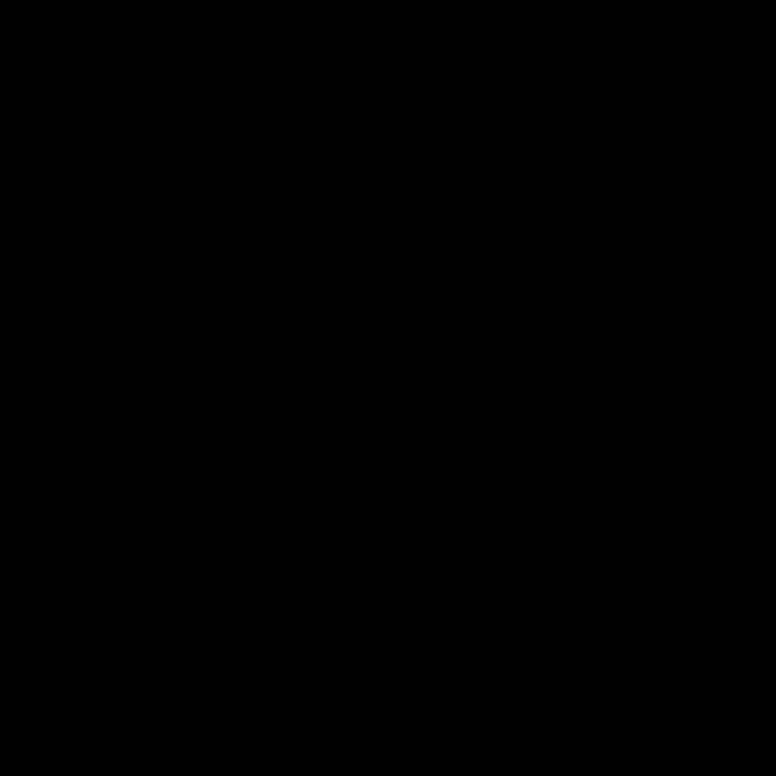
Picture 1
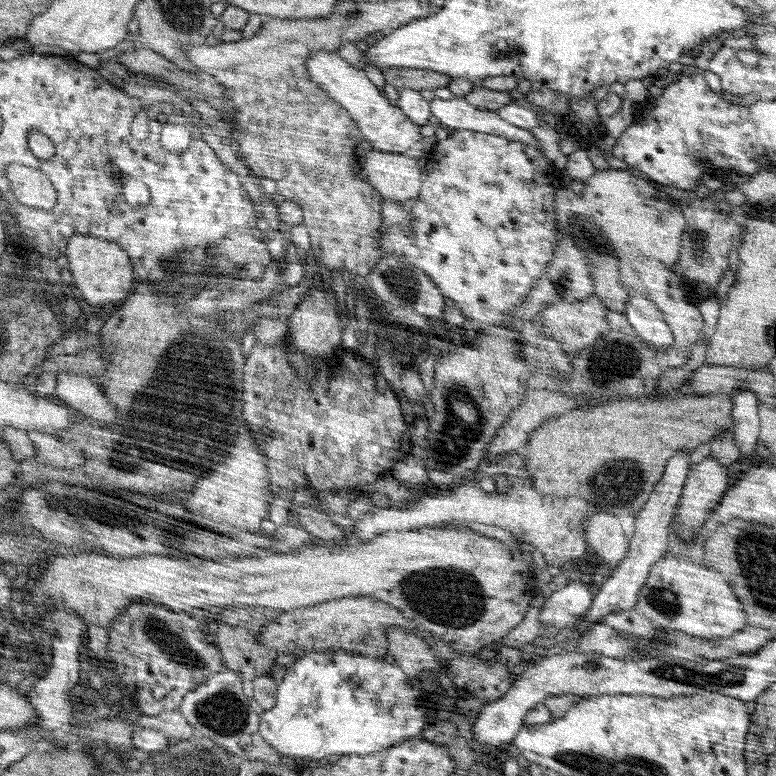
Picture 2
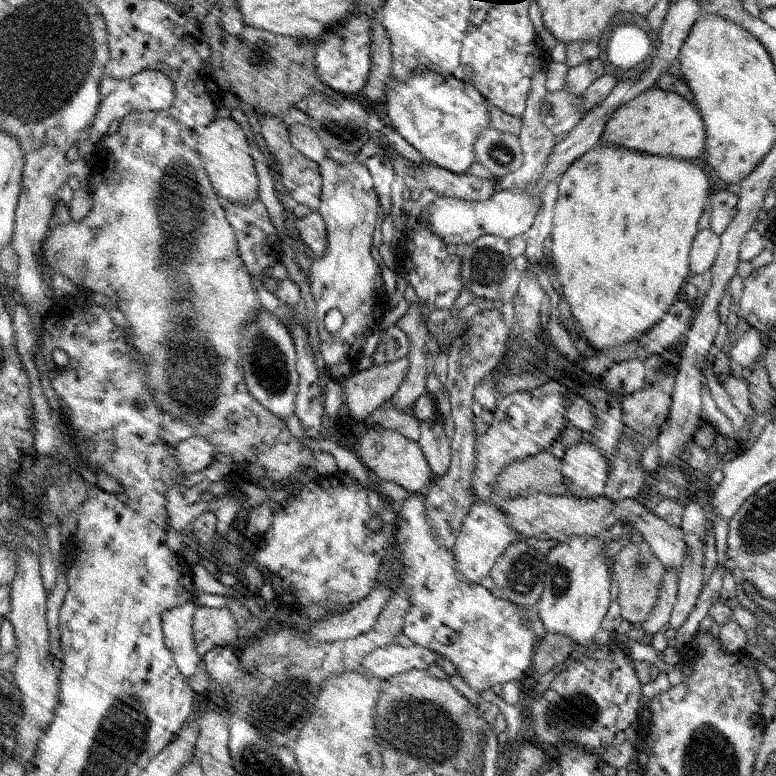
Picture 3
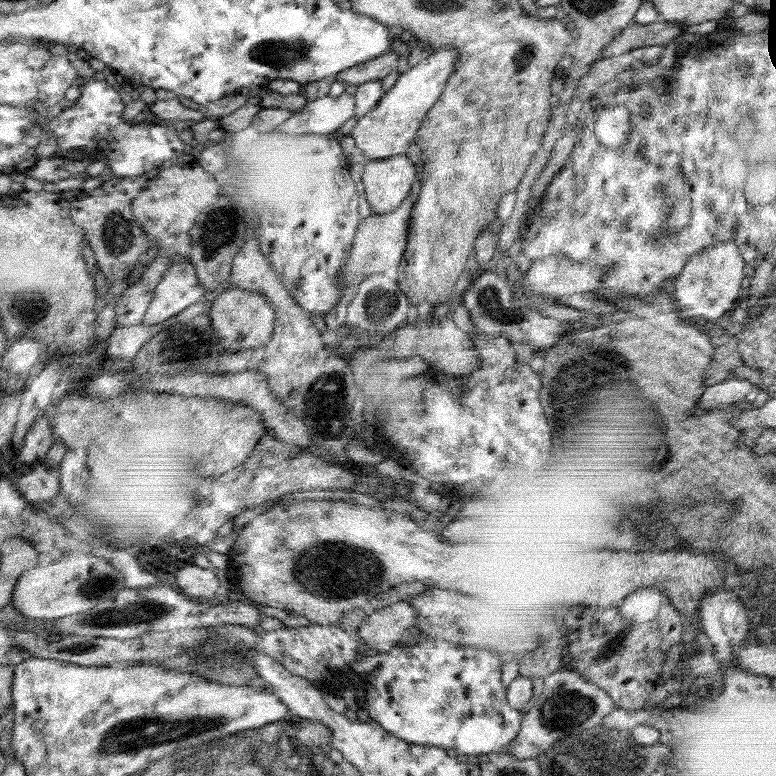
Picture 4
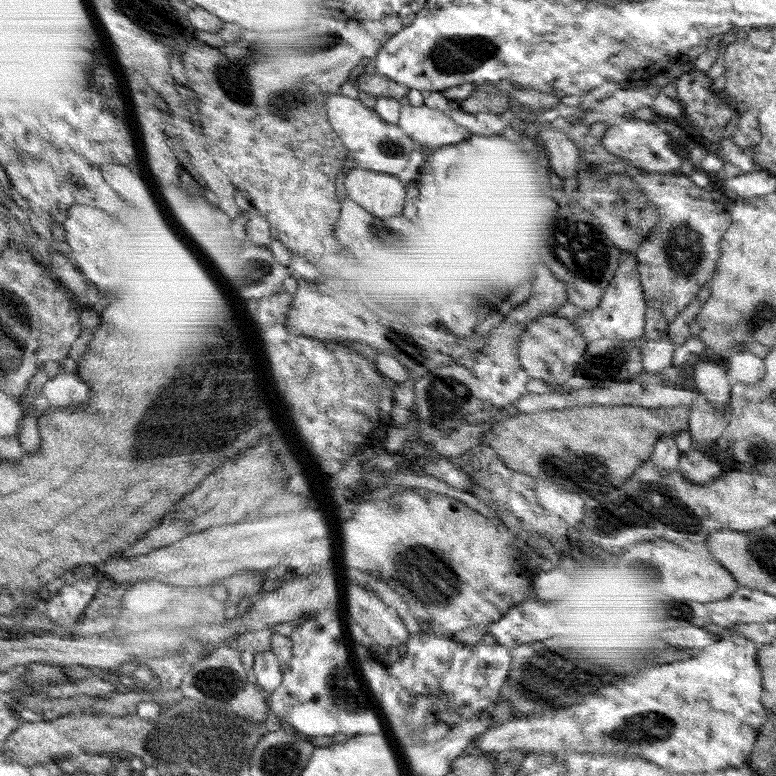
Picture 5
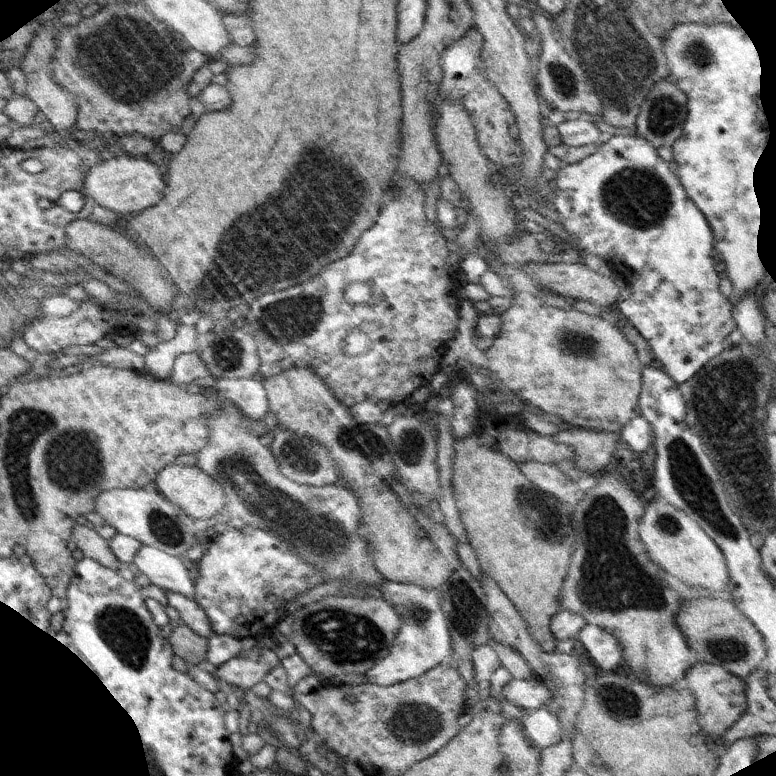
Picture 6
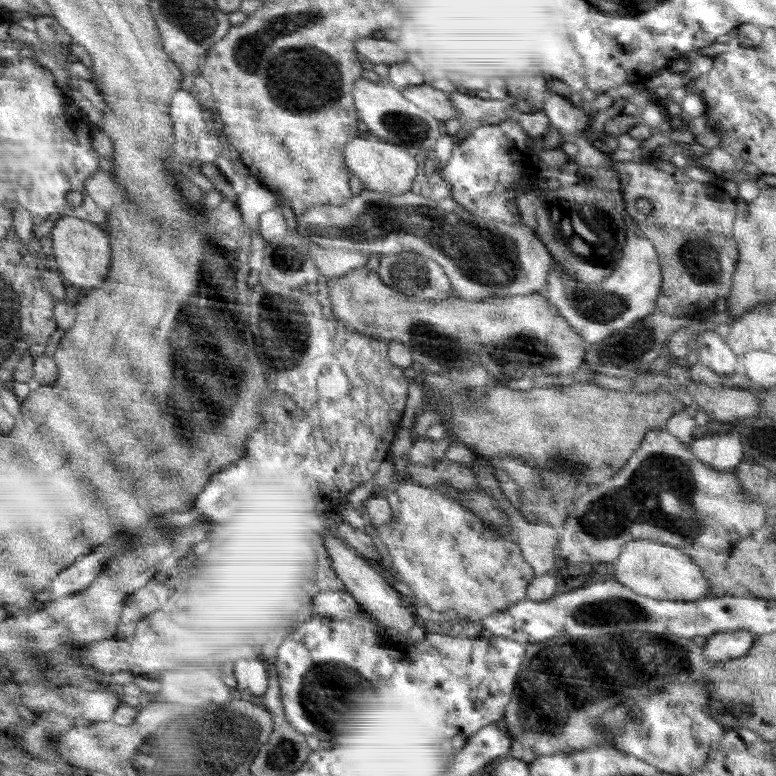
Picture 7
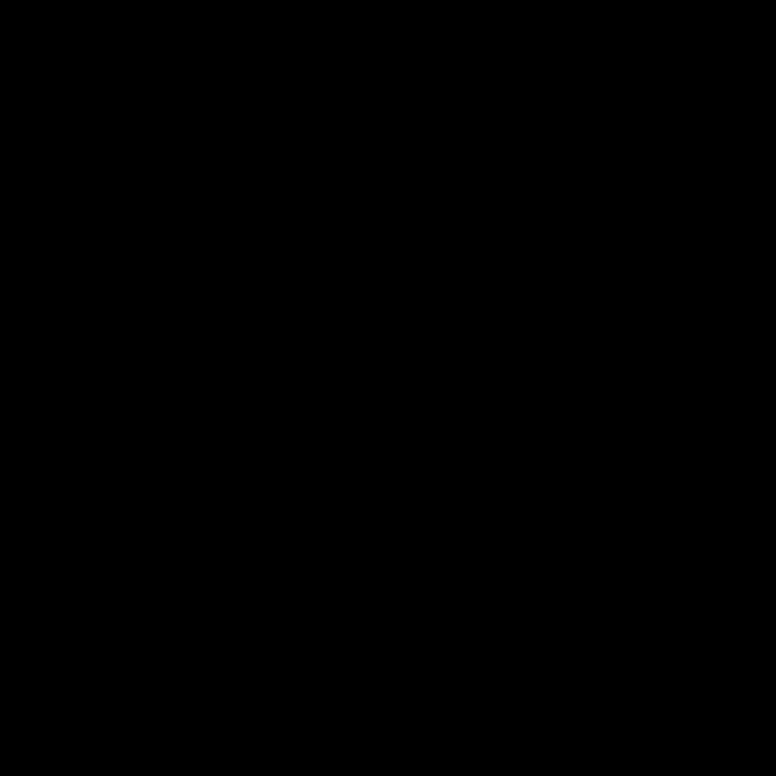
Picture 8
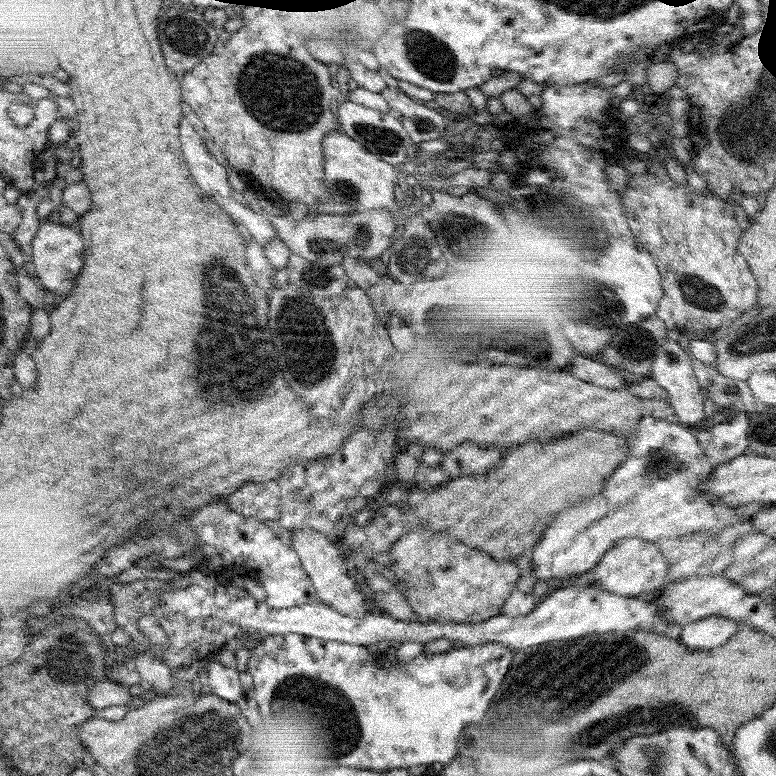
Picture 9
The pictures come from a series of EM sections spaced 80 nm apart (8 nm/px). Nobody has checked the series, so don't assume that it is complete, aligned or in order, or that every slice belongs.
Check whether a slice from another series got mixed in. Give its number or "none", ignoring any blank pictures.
3

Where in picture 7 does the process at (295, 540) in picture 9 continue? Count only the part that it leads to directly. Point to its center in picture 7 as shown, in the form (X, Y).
(376, 597)

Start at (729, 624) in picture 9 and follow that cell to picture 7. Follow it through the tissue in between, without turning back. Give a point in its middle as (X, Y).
(727, 645)

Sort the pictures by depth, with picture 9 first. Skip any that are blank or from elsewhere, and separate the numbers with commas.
9, 7, 6, 5, 4, 2

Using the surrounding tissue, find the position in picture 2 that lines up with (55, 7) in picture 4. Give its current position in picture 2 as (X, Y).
(728, 5)

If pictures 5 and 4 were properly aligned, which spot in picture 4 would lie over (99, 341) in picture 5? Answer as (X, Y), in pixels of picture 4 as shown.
(714, 355)

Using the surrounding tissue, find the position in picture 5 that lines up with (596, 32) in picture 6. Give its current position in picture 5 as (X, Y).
(188, 733)

